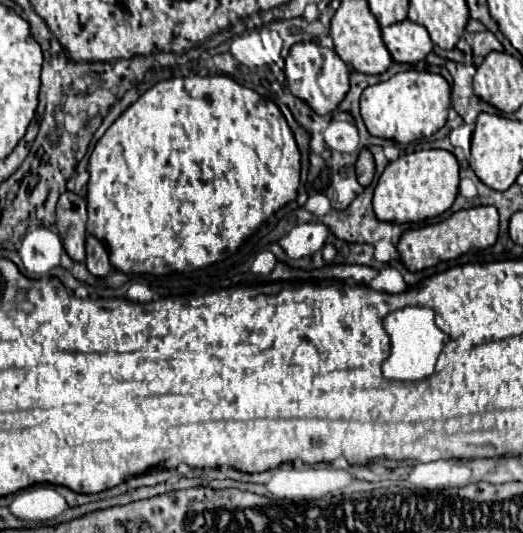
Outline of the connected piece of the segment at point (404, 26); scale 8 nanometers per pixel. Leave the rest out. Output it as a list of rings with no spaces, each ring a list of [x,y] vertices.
[[[402,20],[388,28],[382,28],[382,40],[392,58],[404,64],[424,60],[434,46],[428,32],[424,32],[424,26],[410,20]]]

